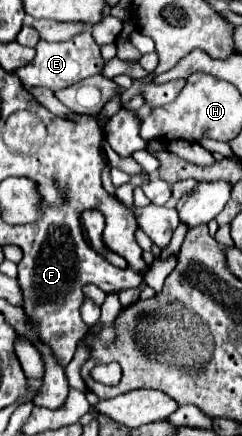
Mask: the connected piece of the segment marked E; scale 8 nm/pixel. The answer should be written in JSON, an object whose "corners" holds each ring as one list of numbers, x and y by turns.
{"corners":[[86,30,78,36,74,36,72,40,68,42,46,42,46,40,40,40,38,46,36,46,36,56,34,60,28,64,28,66,22,66,16,70,18,78,22,80,24,88,30,88,30,86,46,86,50,88,52,92,58,92,58,90,64,90,68,86,72,86,74,82,82,80,82,78,88,78,88,76,94,76,94,74,100,74,104,68,104,60,100,56,100,46,96,44,96,40,92,38,92,34]]}

